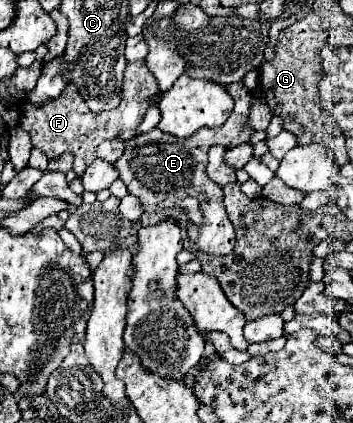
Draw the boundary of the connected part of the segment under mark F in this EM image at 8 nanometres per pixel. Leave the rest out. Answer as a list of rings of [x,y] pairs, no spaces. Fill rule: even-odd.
[[[144,60],[140,62],[132,62],[126,66],[124,72],[124,88],[122,88],[122,104],[112,110],[112,112],[102,112],[102,114],[94,114],[86,108],[80,92],[76,90],[74,84],[66,86],[66,90],[62,92],[60,98],[36,108],[32,104],[28,106],[18,106],[20,114],[20,128],[24,128],[26,132],[30,132],[32,136],[32,146],[40,148],[50,160],[58,158],[64,152],[74,154],[74,172],[78,176],[84,174],[84,170],[92,164],[92,160],[96,158],[96,148],[100,142],[104,140],[130,140],[136,134],[136,128],[140,124],[140,120],[144,118],[146,110],[154,104],[150,98],[158,94],[158,82],[152,76],[152,72],[146,68]]]

